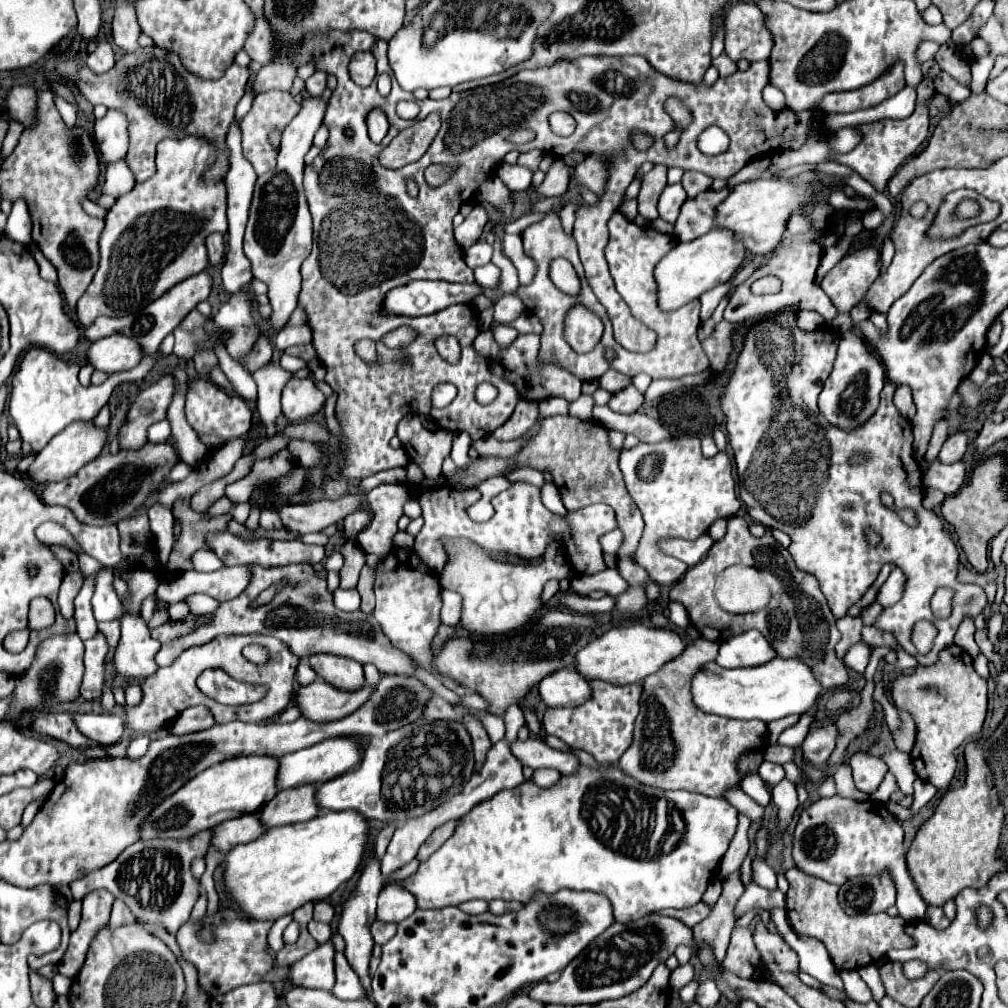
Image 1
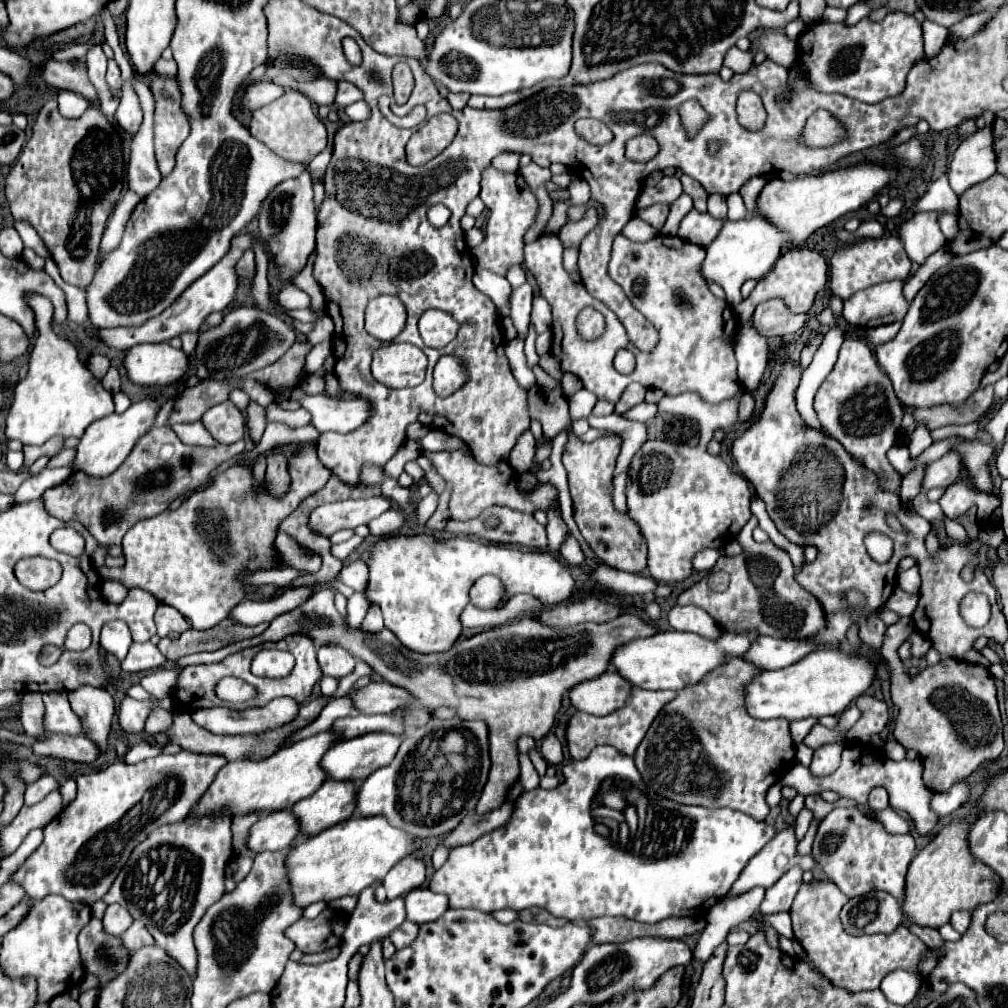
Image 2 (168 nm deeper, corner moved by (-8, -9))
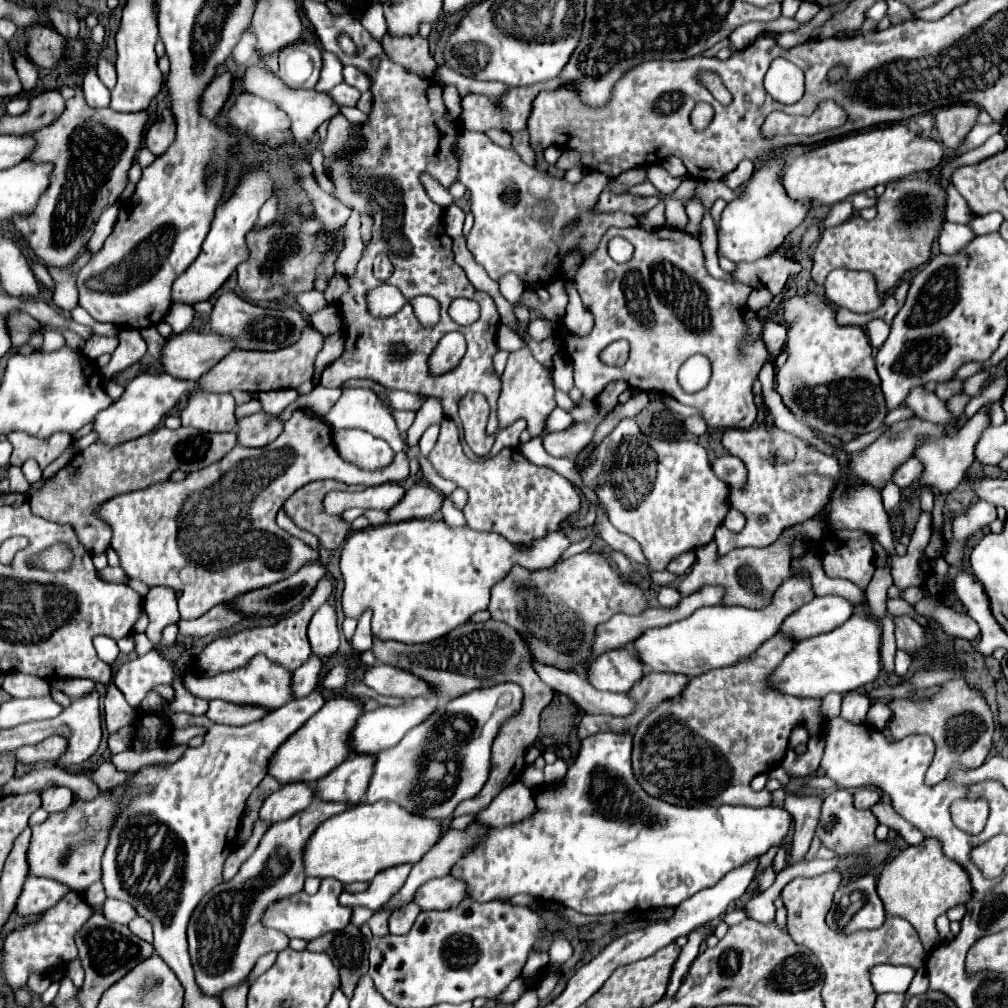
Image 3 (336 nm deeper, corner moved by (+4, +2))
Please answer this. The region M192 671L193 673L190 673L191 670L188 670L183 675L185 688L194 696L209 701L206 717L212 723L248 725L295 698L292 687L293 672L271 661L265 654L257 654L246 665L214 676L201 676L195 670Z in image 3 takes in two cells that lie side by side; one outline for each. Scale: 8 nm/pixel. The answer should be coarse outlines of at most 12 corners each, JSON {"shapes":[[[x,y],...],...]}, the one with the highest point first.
{"shapes":[[[257,654],[214,676],[195,670],[185,688],[207,701],[269,712],[295,698],[293,672]],[[209,701],[212,723],[241,726],[262,719],[264,707]]]}

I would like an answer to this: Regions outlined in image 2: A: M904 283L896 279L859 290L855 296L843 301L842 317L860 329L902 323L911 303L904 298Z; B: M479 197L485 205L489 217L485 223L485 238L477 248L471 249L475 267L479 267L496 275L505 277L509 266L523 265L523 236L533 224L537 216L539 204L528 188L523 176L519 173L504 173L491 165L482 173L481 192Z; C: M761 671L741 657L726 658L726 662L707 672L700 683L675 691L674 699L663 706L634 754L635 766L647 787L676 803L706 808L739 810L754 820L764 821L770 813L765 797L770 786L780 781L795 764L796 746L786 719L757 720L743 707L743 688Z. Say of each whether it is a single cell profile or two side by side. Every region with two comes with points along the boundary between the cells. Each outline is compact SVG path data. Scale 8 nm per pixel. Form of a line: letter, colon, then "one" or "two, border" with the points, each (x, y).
A: one
B: one
C: one

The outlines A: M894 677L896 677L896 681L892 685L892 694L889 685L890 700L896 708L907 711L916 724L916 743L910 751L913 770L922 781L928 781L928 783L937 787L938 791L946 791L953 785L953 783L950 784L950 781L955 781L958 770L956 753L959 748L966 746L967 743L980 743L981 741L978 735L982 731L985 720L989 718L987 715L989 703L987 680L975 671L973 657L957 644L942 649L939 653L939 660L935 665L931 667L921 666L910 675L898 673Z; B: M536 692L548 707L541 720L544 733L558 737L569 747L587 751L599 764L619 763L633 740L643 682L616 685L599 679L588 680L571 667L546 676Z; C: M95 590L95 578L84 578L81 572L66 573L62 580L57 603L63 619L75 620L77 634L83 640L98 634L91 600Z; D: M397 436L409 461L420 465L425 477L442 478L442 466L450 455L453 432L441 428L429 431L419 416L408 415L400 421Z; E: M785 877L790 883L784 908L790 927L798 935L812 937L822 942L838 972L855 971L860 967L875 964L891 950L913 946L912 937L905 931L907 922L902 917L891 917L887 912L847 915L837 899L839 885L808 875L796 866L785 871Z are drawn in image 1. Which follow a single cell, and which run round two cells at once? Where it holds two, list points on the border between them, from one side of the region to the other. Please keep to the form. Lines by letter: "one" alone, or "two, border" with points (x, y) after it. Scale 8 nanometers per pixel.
A: one
B: two, border (591, 680), (590, 685), (593, 693), (582, 704), (573, 707), (550, 706), (548, 708)
C: two, border (85, 578), (73, 600), (73, 619)
D: one
E: one

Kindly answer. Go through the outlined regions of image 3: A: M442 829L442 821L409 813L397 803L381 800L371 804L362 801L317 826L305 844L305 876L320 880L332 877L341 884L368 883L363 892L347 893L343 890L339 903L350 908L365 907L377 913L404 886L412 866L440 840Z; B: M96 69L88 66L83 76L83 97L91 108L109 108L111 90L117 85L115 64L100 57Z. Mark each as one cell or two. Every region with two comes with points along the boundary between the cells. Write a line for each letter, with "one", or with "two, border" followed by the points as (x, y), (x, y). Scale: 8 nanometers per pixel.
A: two, border (411, 866), (405, 863), (385, 868), (377, 873), (369, 884)
B: two, border (96, 69), (99, 80), (110, 90)

